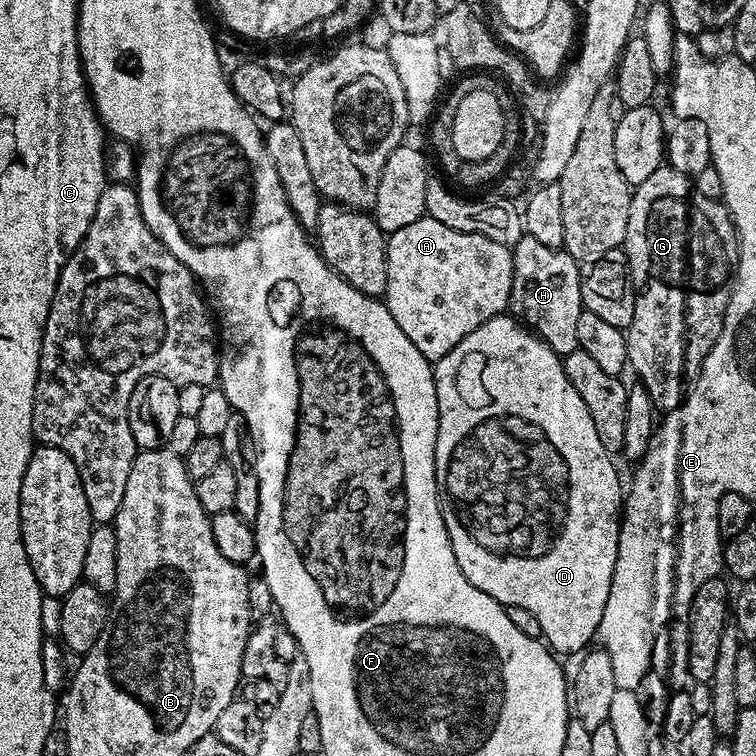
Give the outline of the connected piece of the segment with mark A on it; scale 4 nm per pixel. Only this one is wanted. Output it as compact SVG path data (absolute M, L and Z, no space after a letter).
M427 214L418 222L410 222L410 226L402 226L402 230L391 233L387 242L388 288L383 299L402 334L418 346L418 354L428 361L435 362L450 354L470 330L478 330L482 322L501 315L508 308L512 285L512 250L509 245L490 242L490 238L482 234L450 230L450 226L442 226L442 222Z

